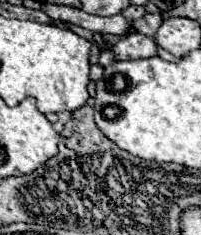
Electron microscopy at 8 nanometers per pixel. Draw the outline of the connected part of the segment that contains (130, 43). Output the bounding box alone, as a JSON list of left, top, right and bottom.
[115,33,157,59]

